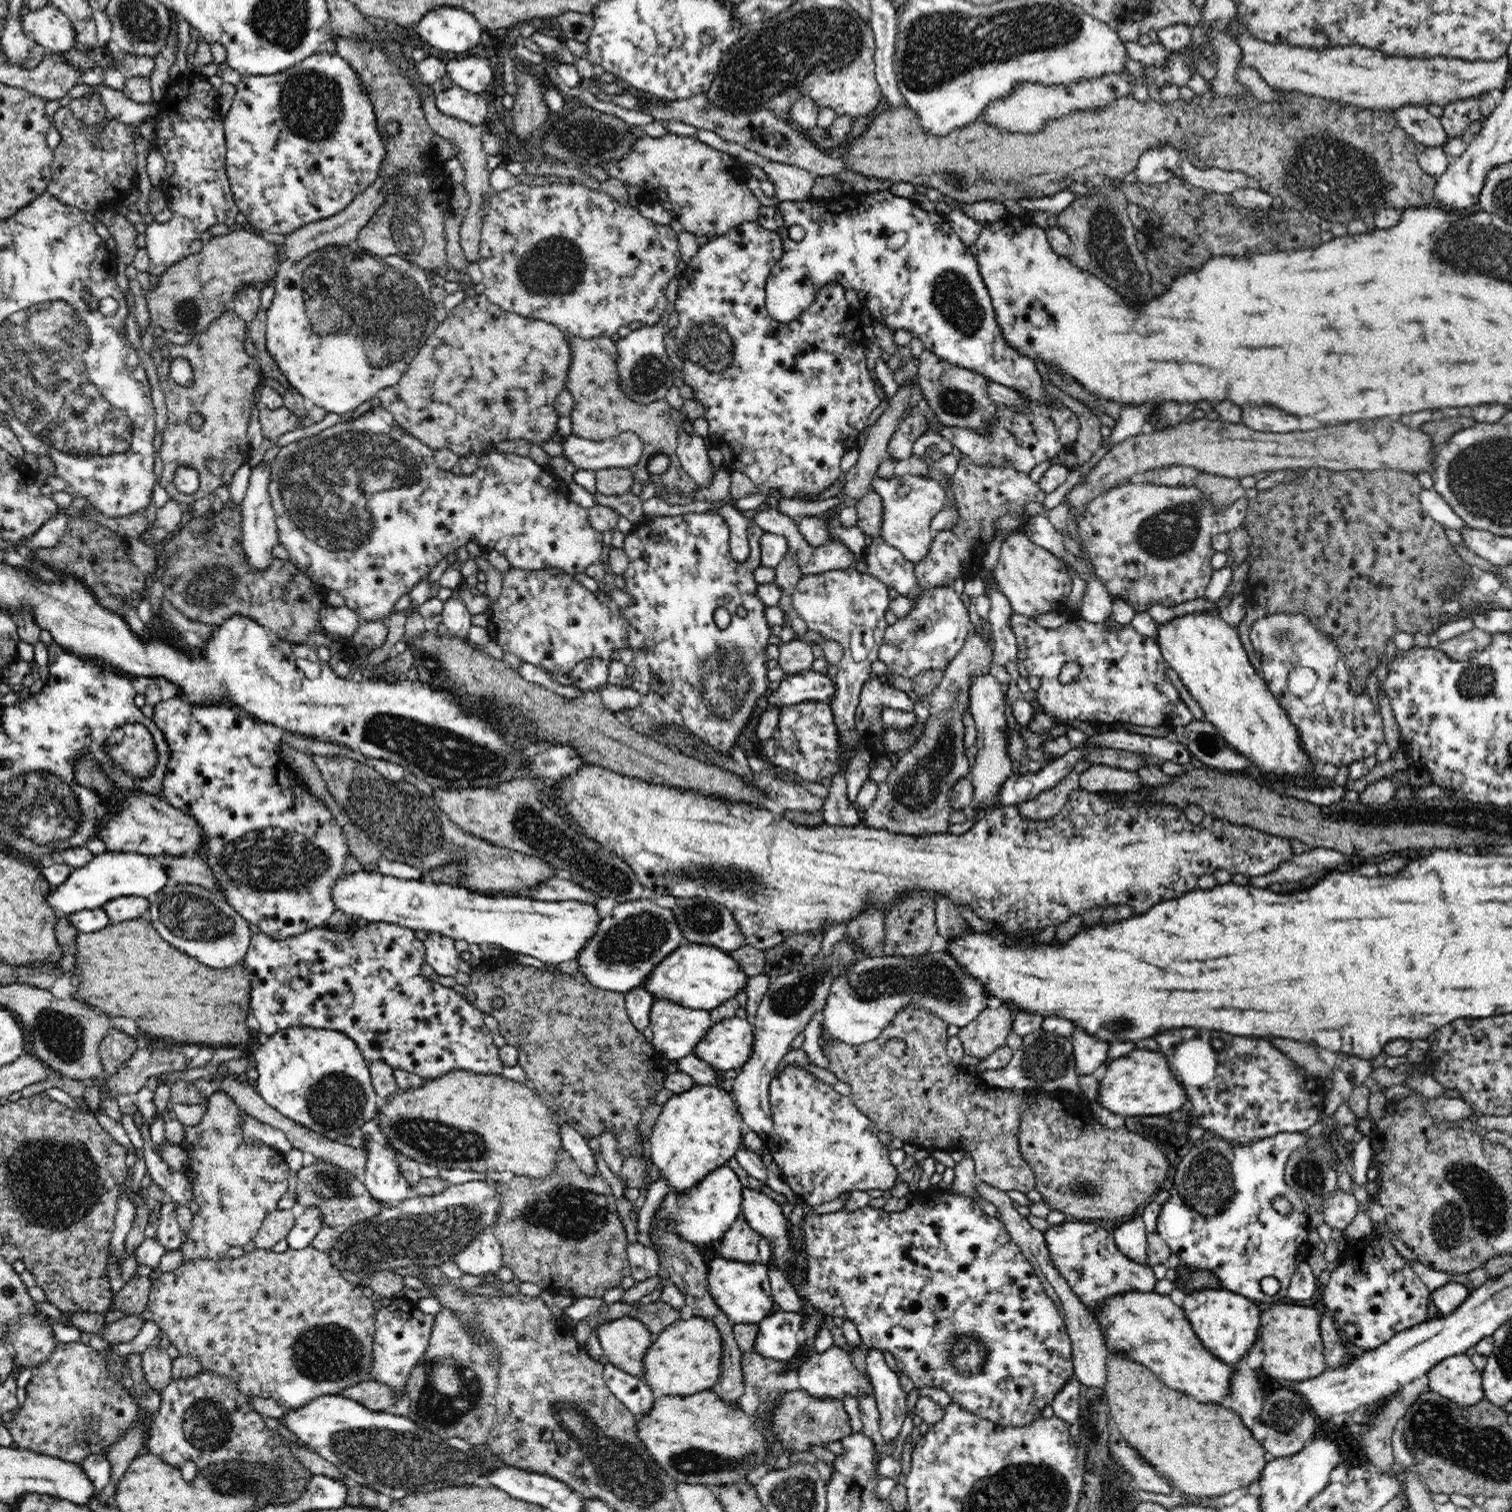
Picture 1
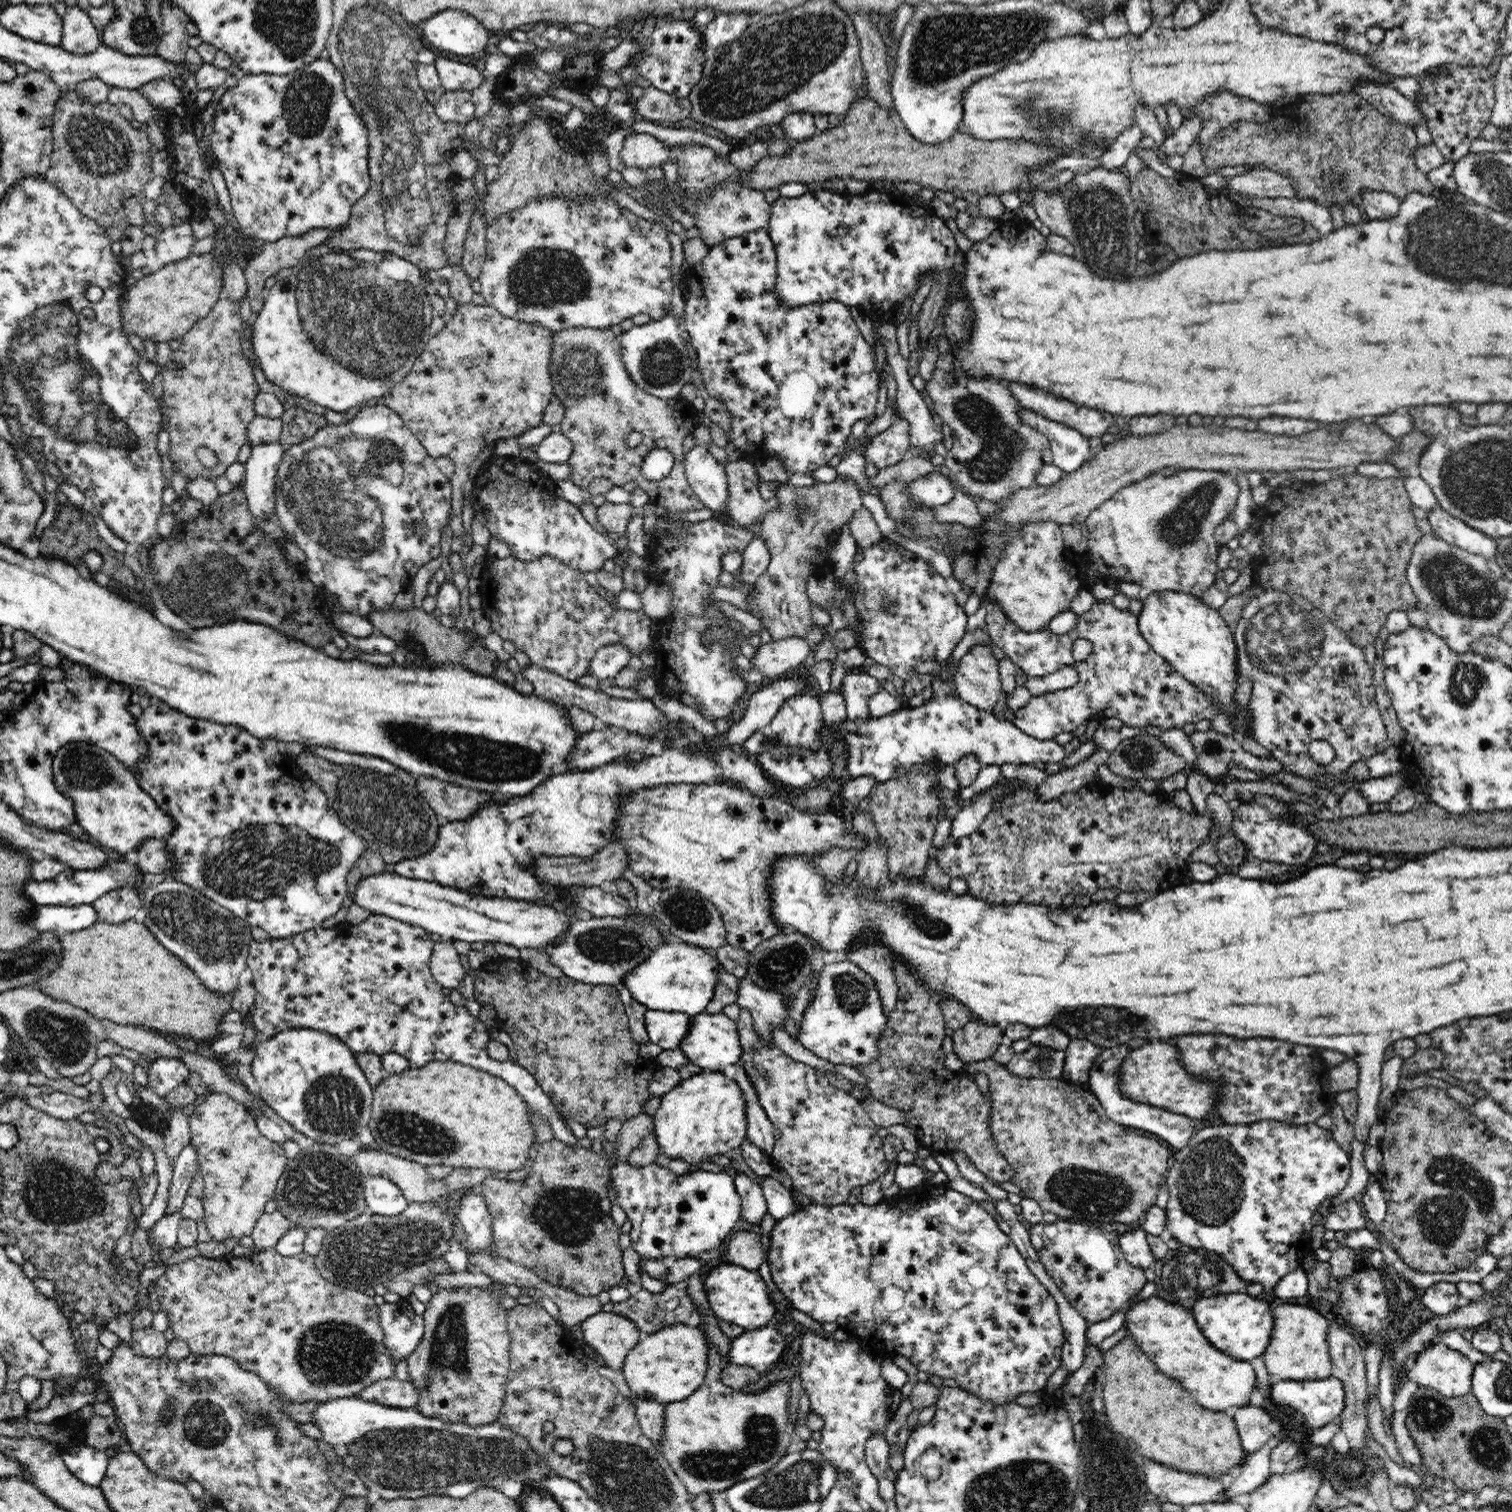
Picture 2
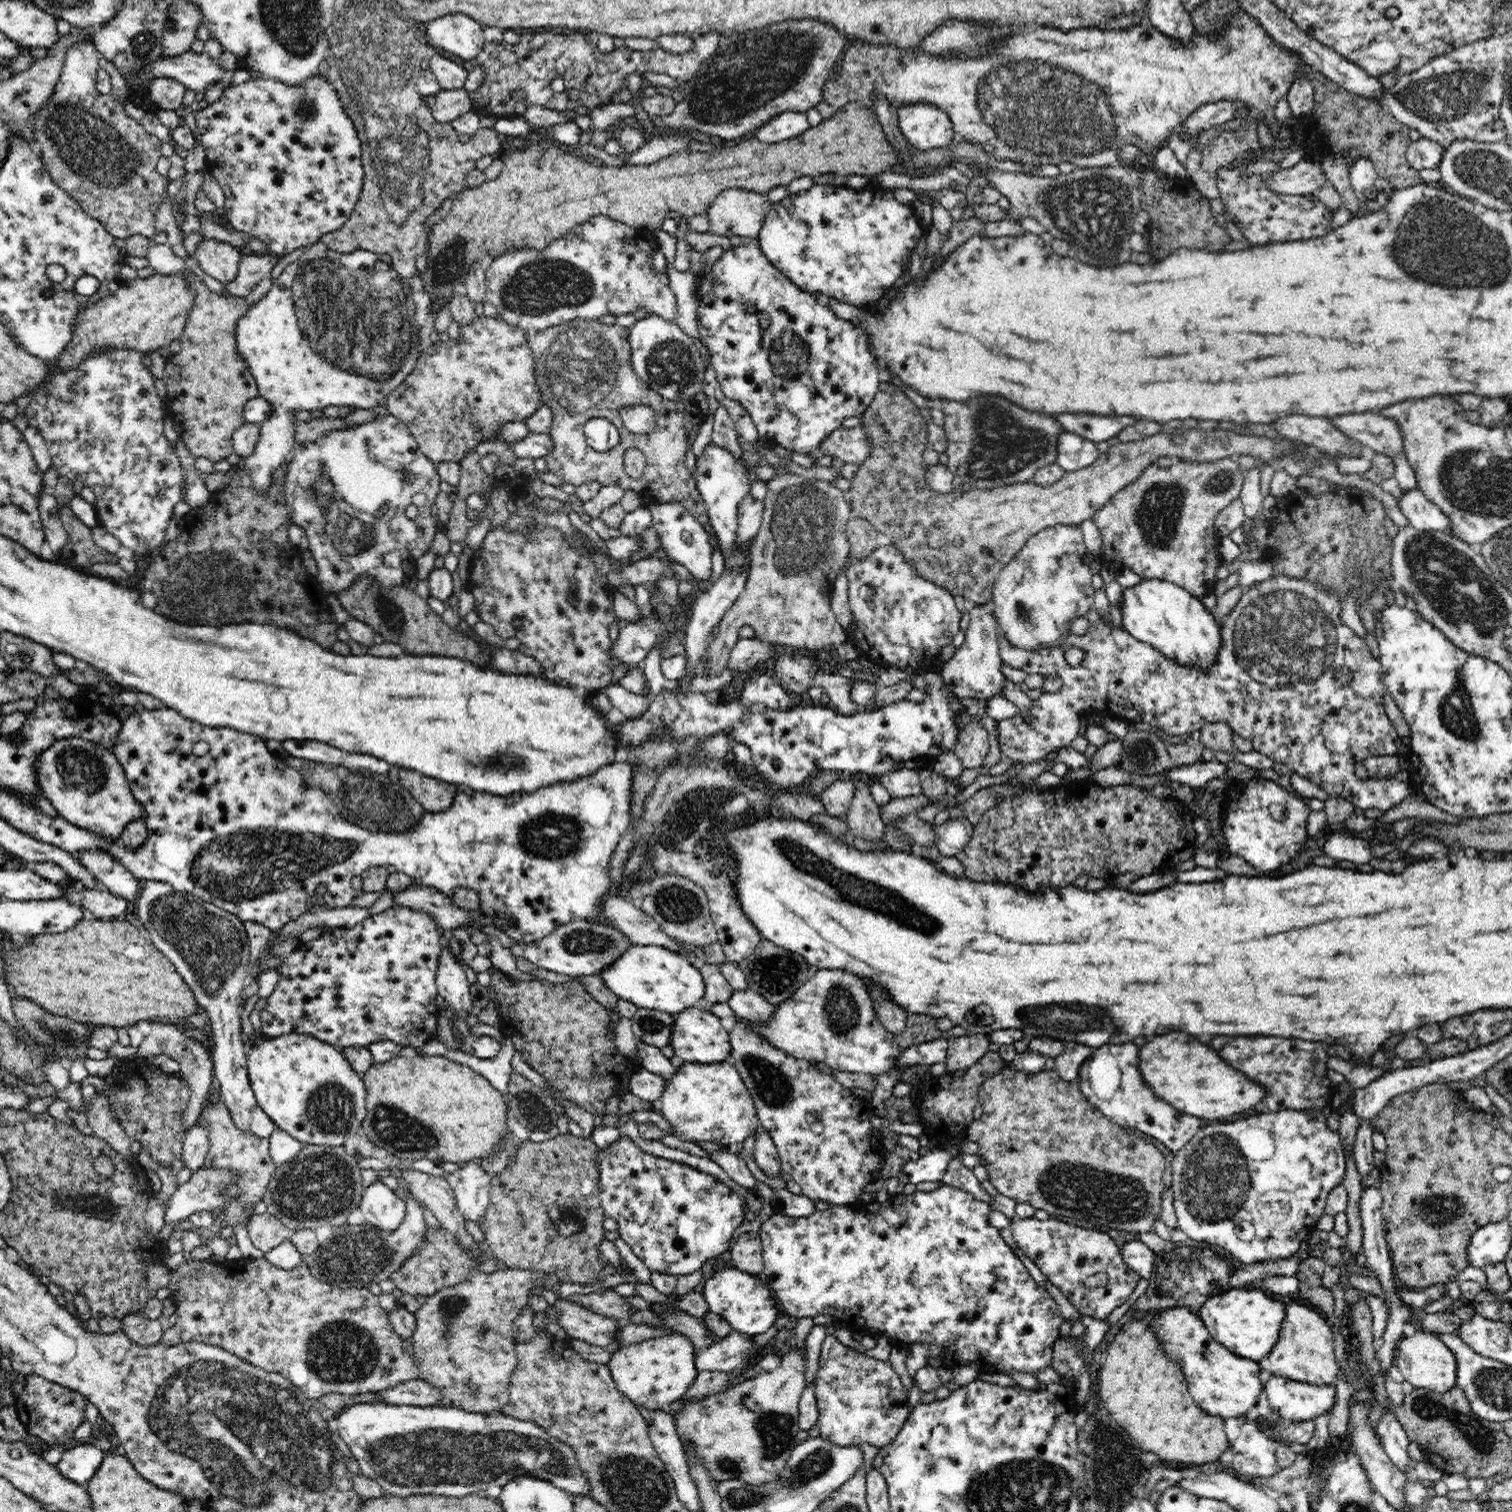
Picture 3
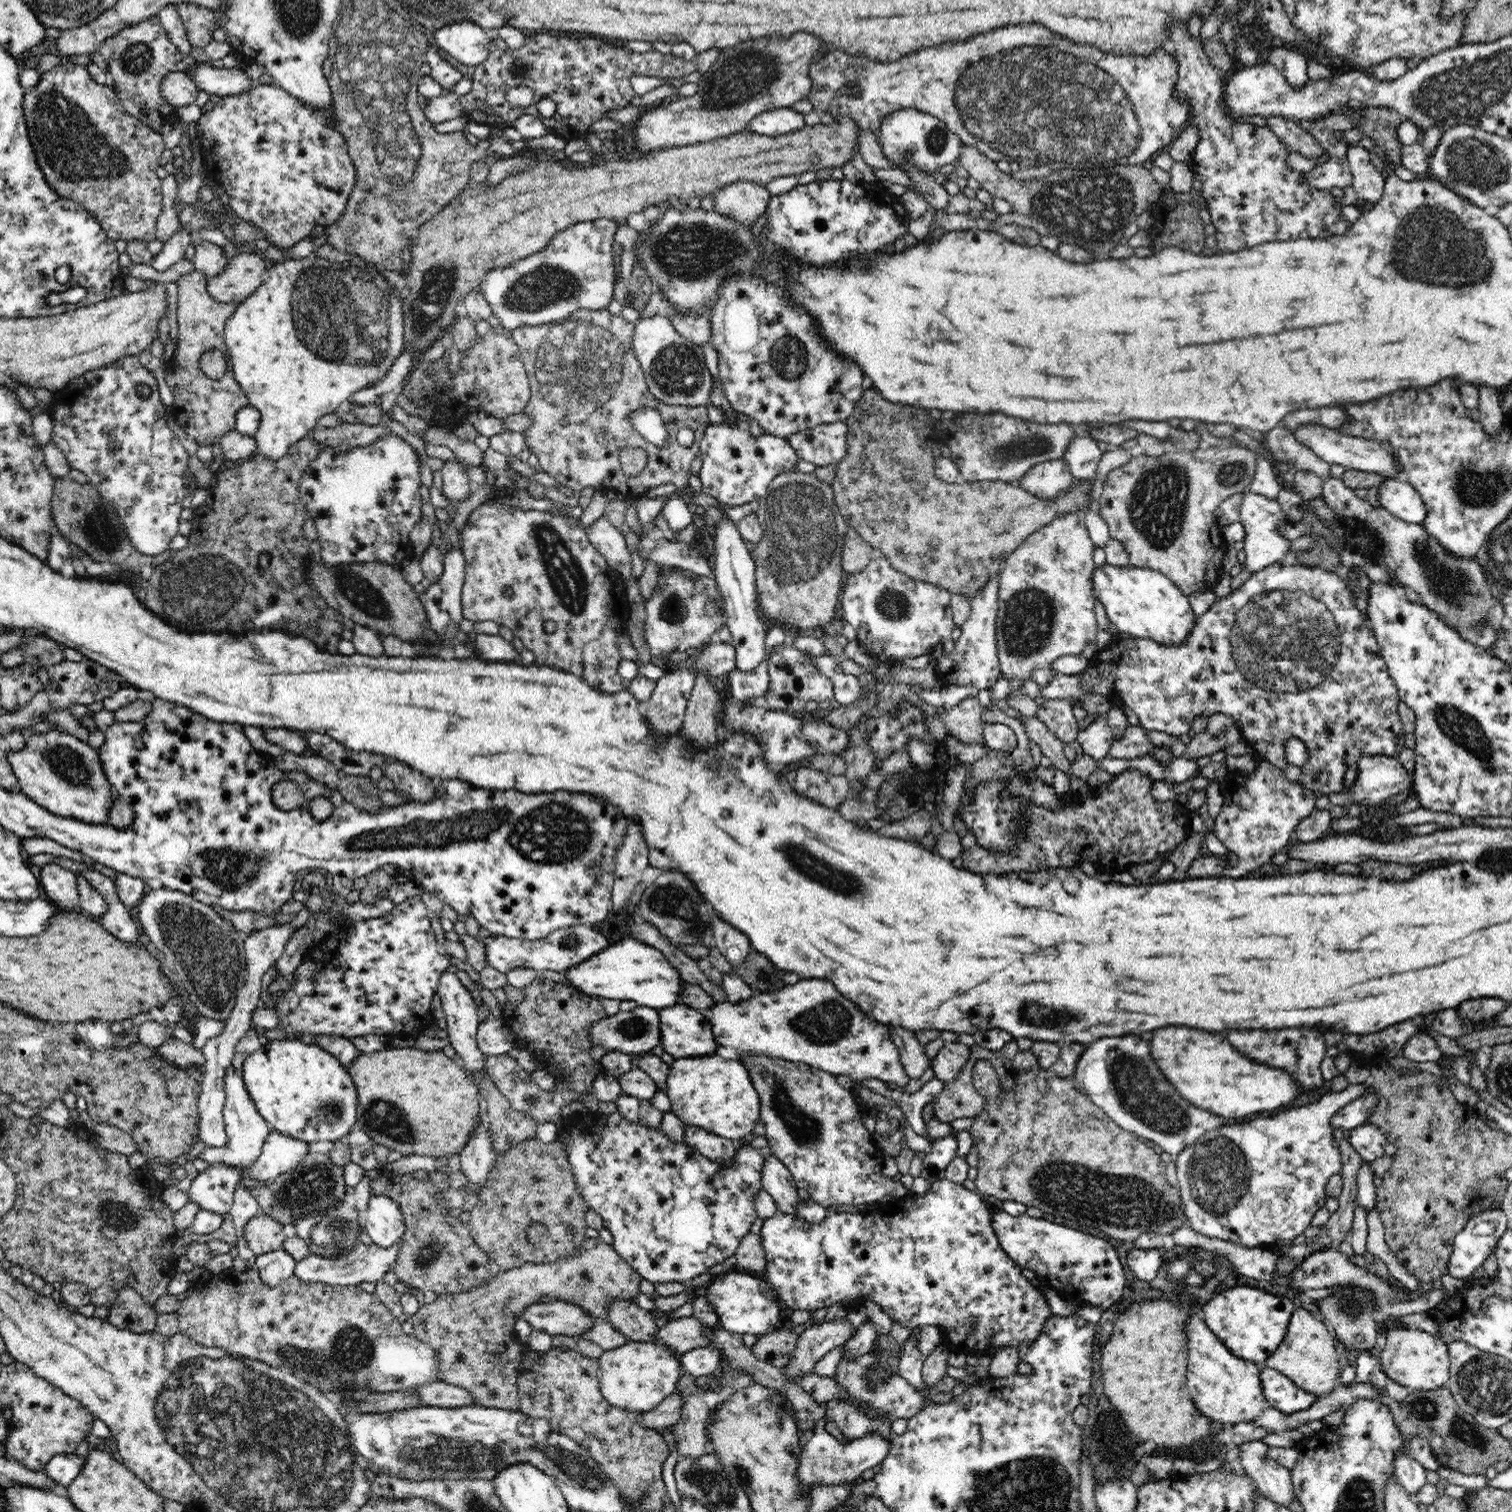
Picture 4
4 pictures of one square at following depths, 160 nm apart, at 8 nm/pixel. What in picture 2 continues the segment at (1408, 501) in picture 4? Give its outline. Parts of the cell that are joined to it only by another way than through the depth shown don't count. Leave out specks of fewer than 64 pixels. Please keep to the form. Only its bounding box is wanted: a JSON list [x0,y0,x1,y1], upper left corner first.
[1427,507,1496,559]

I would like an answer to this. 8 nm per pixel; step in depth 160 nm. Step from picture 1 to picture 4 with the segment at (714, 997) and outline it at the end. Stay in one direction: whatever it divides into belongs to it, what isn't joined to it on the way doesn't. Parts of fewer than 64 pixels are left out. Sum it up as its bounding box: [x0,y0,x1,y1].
[563,938,686,1010]

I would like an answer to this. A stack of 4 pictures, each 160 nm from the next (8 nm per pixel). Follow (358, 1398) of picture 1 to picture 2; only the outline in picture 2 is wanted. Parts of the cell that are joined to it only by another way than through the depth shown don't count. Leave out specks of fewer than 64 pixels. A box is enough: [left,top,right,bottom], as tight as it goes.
[358,1376,418,1409]

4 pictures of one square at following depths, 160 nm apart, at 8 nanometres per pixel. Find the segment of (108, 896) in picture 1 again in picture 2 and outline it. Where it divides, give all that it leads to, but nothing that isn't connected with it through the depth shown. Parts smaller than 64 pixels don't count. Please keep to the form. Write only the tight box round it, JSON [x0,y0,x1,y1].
[25,854,146,907]

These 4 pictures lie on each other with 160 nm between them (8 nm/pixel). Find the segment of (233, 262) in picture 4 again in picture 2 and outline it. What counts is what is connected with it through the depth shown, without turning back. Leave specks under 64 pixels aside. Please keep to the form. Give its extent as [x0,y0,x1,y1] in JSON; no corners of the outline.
[243,224,345,315]

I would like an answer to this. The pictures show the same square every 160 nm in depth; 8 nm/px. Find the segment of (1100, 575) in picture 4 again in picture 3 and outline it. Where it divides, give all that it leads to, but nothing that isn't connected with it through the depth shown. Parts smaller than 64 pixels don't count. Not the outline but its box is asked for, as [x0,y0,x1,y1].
[1114,579,1222,672]

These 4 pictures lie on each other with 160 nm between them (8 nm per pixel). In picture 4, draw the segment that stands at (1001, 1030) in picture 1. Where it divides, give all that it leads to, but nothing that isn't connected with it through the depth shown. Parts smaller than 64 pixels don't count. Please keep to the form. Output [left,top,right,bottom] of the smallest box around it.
[931,1041,970,1083]

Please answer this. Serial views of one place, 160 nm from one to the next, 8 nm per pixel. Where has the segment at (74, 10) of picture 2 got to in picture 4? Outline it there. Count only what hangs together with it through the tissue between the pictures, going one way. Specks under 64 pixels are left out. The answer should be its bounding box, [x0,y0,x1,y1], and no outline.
[23,65,165,244]

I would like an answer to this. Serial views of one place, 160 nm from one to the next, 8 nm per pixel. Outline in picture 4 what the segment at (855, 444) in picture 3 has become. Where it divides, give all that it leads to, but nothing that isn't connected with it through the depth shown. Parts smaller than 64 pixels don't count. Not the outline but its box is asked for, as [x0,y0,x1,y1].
[786,421,846,467]

